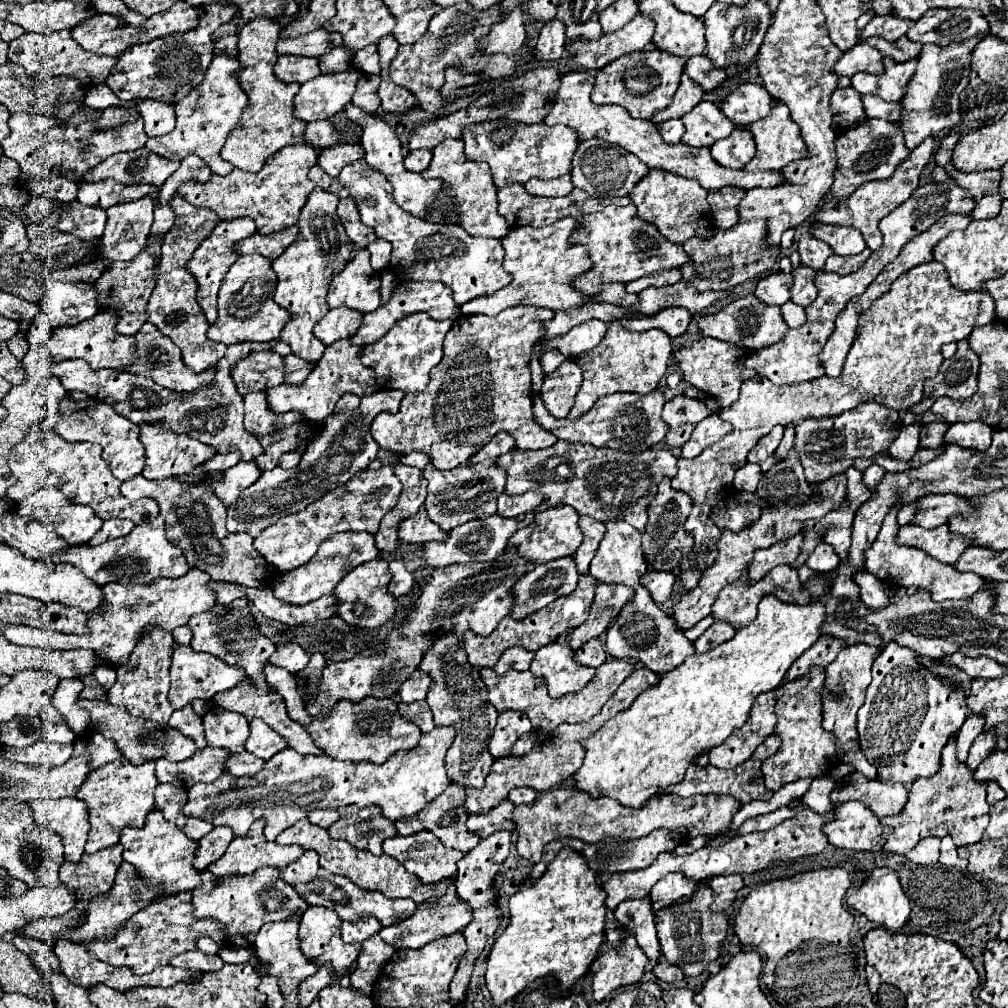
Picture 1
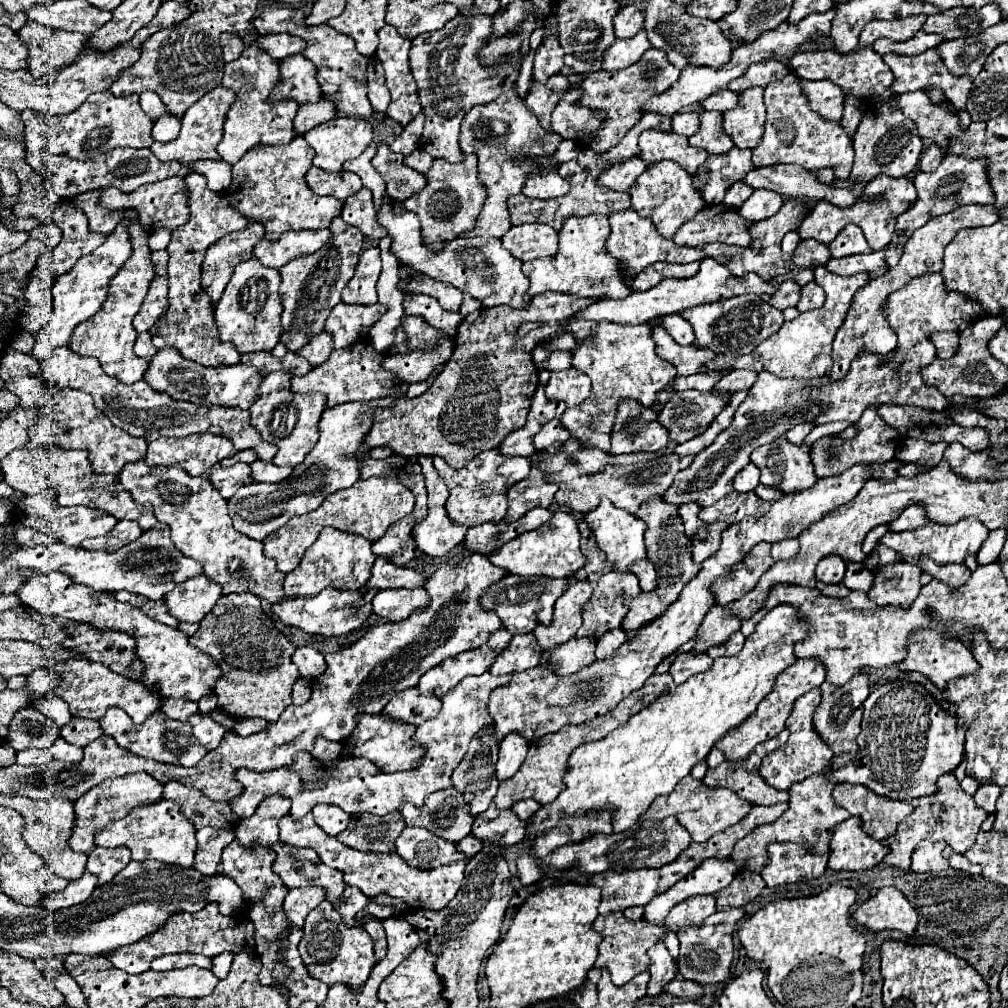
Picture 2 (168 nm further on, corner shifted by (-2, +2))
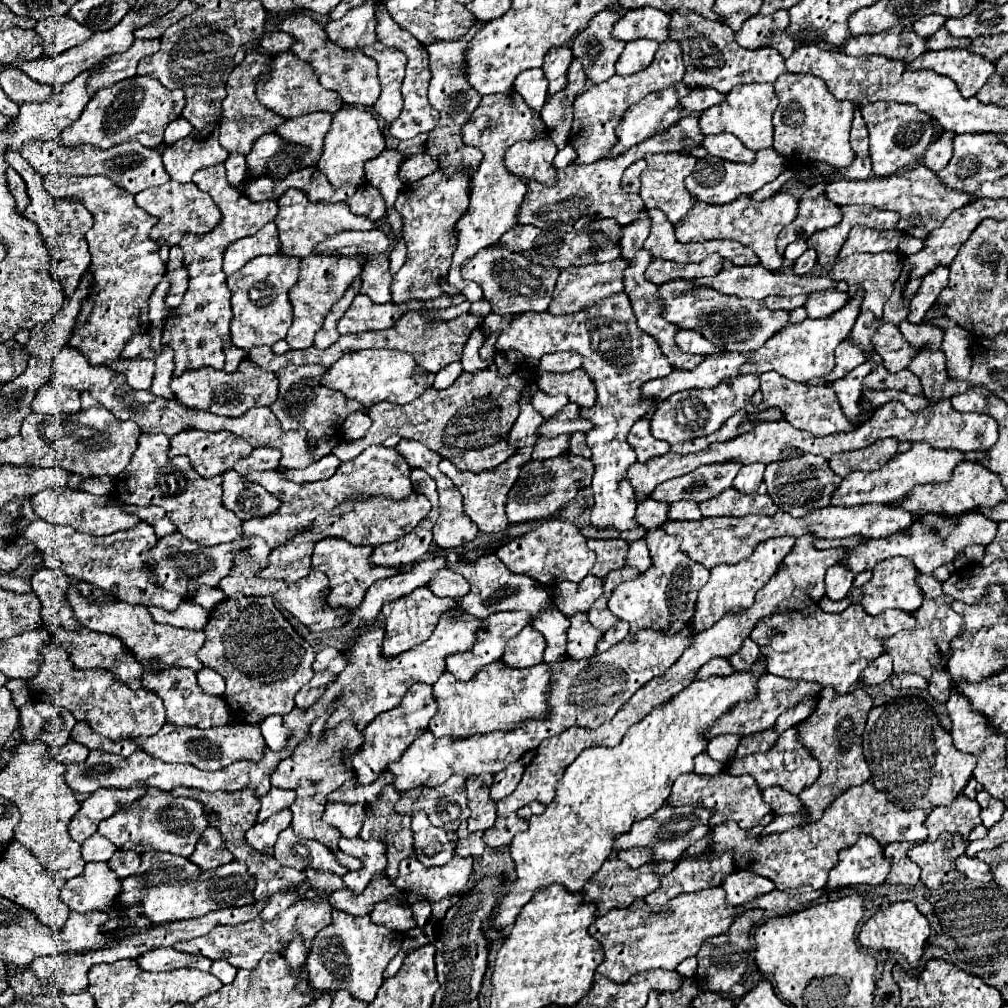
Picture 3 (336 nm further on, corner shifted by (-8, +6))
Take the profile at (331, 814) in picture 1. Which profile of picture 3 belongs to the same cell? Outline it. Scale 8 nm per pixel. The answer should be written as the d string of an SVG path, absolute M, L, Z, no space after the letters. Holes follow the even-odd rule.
M327 803L323 819L337 827L343 837L359 837L361 825L365 821L365 805L345 805L345 803Z

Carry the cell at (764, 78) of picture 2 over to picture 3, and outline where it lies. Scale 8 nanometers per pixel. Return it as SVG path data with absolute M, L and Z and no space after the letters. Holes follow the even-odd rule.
M671 13L671 35L675 37L683 49L683 61L685 61L685 77L683 83L689 85L689 89L697 87L711 87L719 93L727 95L735 85L741 83L775 83L775 79L781 73L787 73L785 59L777 53L777 49L765 47L757 51L741 49L735 41L735 33L729 29L729 25L723 25L719 21L709 21L697 13Z

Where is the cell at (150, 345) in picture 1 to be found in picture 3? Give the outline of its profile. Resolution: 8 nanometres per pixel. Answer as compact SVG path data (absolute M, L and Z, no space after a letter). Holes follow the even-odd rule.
M243 359L239 369L233 375L225 371L215 371L215 369L197 369L191 373L183 373L181 377L173 377L171 389L177 401L189 409L201 409L201 411L209 411L209 413L225 415L225 417L239 417L253 407L273 405L273 401L277 401L279 381L275 373L267 373L253 361Z

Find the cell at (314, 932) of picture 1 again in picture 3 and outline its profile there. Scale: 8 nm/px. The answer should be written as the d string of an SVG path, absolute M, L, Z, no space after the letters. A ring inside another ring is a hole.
M333 911L331 925L317 933L305 963L311 987L331 993L337 993L337 989L347 989L353 999L371 1003L383 985L385 967L401 951L401 941L405 941L405 933L375 925L369 915L353 917L341 911Z

